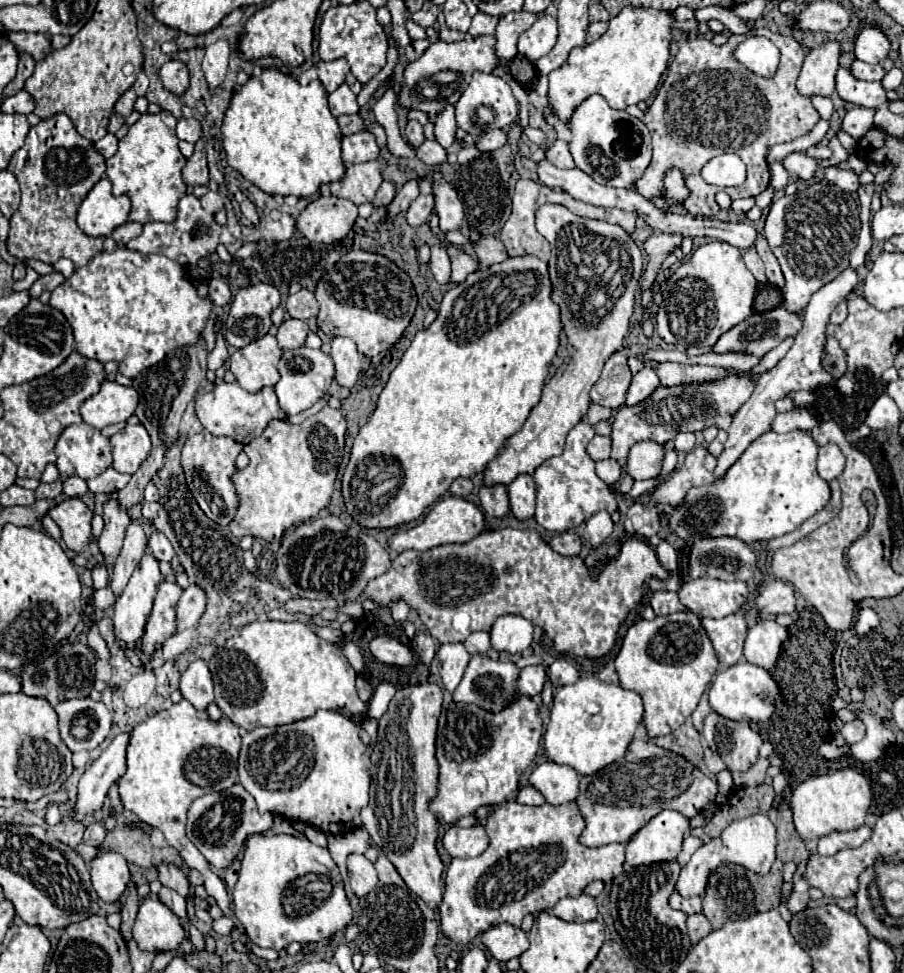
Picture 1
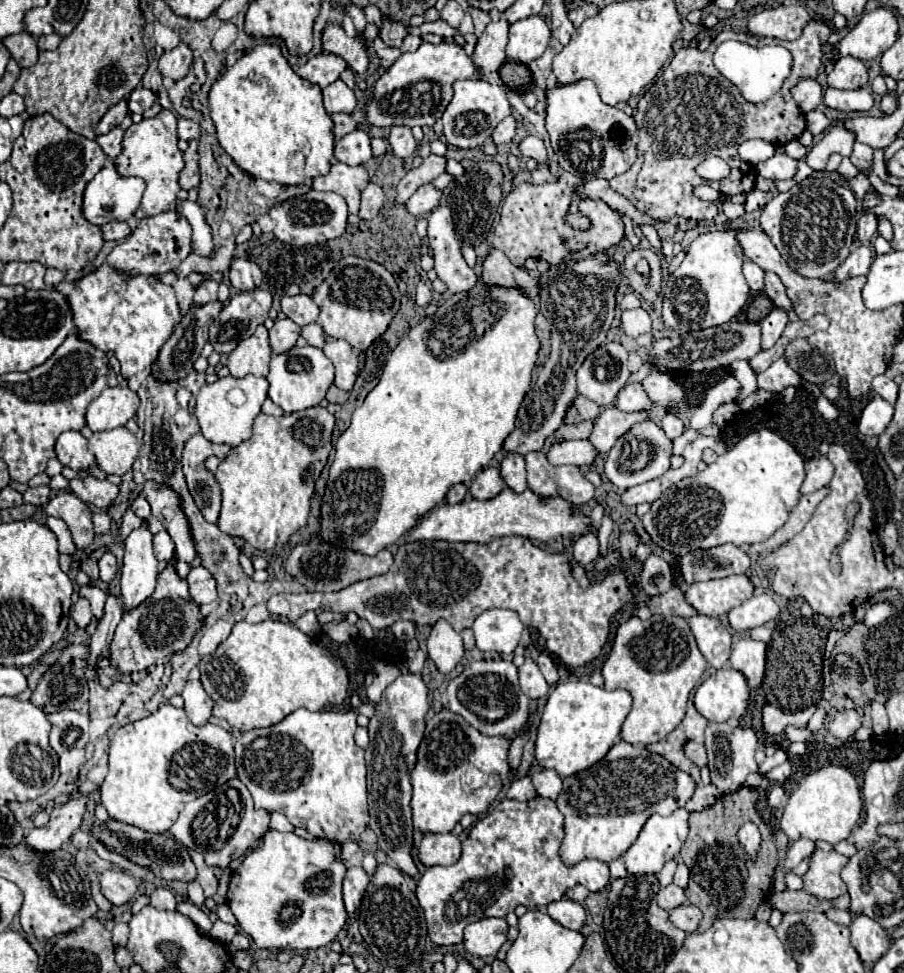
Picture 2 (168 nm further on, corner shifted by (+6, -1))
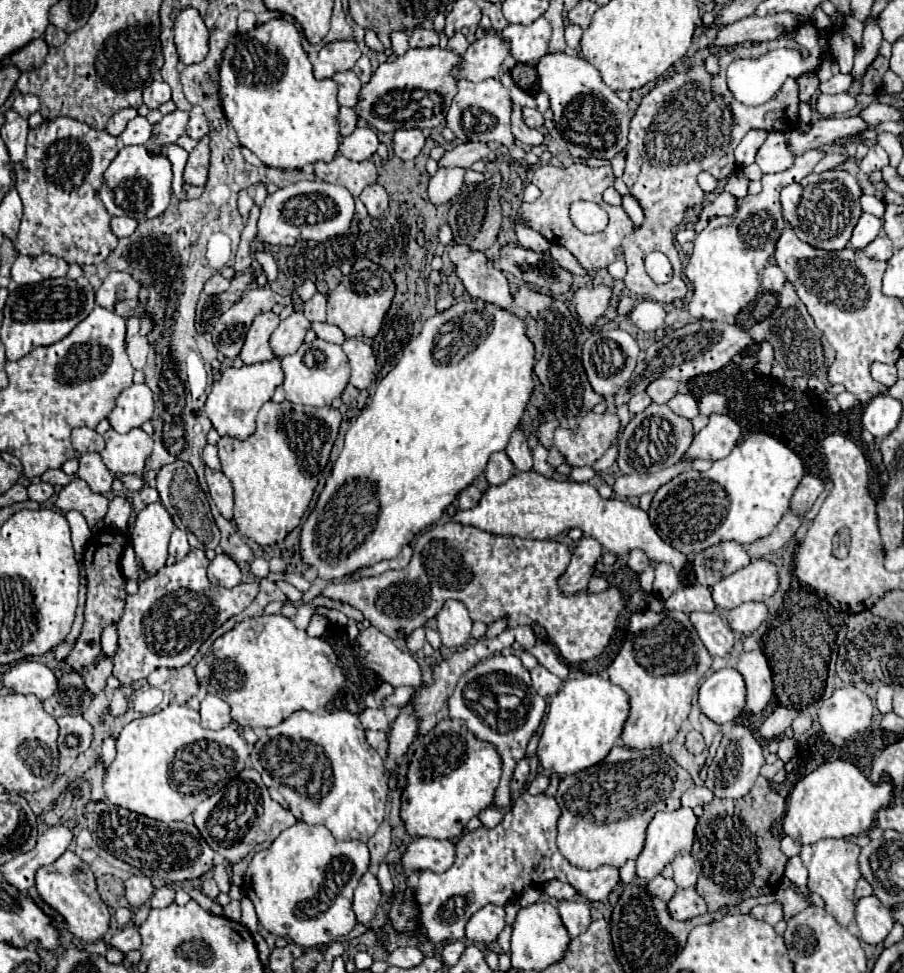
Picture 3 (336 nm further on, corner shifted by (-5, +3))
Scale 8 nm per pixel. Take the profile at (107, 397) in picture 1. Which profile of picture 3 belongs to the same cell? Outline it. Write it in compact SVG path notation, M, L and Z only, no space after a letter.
M132 384L124 392L120 392L116 408L110 412L108 420L116 432L126 434L132 428L138 428L144 422L148 422L152 414L154 414L152 390L146 384Z

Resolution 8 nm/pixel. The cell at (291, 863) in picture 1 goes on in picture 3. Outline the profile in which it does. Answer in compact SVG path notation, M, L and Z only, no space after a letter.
M296 822L268 848L254 854L242 890L254 902L258 920L268 932L314 948L346 936L356 926L352 894L368 866L370 852L364 842L340 842L326 826Z

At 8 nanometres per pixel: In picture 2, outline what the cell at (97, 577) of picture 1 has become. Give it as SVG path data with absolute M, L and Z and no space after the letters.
M105 552L99 560L99 578L103 582L111 582L115 578L115 574L117 574L117 560L111 552Z

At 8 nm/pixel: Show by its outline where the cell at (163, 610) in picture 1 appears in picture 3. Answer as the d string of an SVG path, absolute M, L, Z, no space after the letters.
M190 550L184 560L174 562L172 566L164 566L162 570L158 570L158 574L144 578L140 582L138 594L128 596L122 620L118 622L118 652L114 656L114 676L120 680L122 686L146 678L150 672L162 666L166 668L186 666L216 628L220 628L228 618L246 610L250 602L258 596L260 590L258 582L240 582L234 588L214 586L206 576L208 564L210 560L206 558L204 550Z

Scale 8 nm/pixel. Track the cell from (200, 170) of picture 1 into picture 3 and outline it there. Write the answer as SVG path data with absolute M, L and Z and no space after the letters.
M204 136L188 156L184 168L184 182L204 186L208 180L208 160L210 160L210 148L208 148L208 136Z

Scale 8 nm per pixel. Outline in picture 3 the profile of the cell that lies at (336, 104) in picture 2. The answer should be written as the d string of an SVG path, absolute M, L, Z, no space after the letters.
M348 70L348 72L338 72L332 76L334 82L338 82L338 104L340 106L350 106L354 108L358 102L358 92L360 92L360 80L358 76Z

